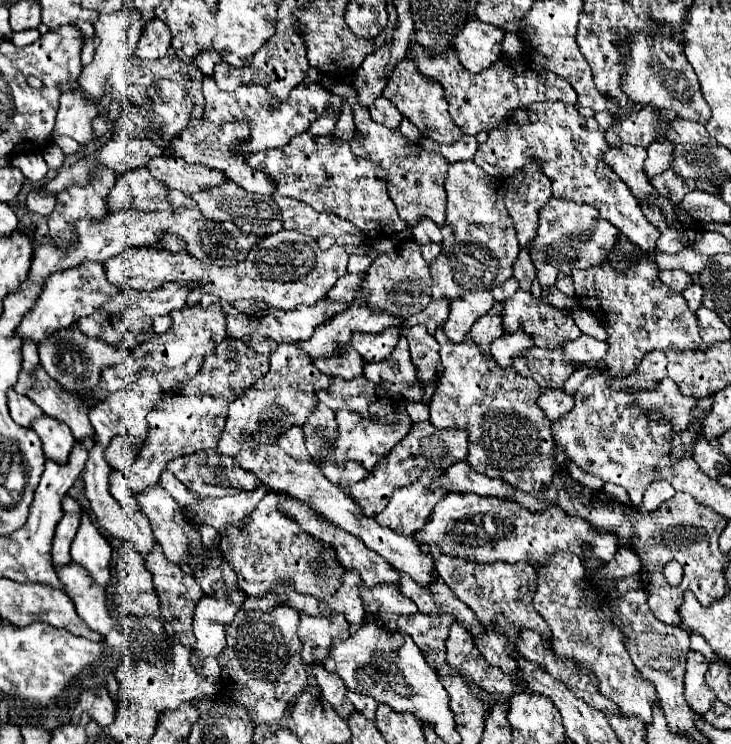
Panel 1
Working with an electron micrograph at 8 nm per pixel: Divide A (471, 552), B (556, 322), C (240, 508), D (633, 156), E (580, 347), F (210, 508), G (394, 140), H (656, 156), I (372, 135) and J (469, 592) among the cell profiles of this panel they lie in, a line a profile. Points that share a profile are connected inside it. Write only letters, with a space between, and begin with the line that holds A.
A
B
C F
D
E
G I
H
J

